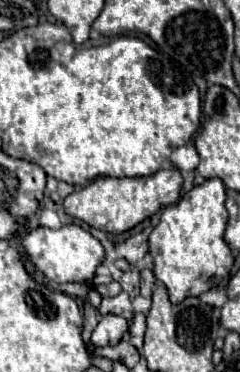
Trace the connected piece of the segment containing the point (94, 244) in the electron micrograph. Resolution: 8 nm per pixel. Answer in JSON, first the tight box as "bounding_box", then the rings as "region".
{"bounding_box":[22,225,104,283],"region":[[[66,225],[62,229],[26,229],[22,231],[22,245],[30,255],[30,261],[54,283],[84,283],[96,275],[96,267],[104,261],[104,247],[80,225]]]}

